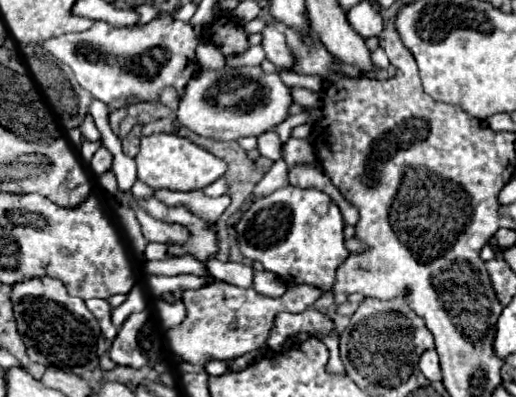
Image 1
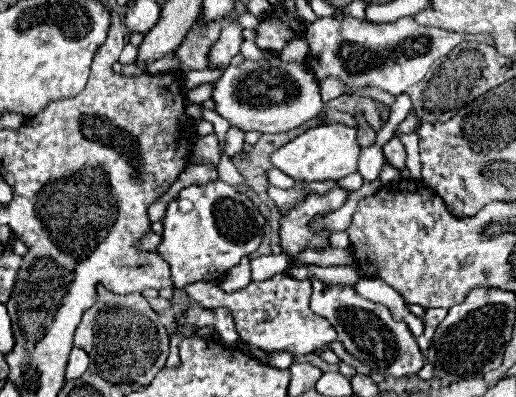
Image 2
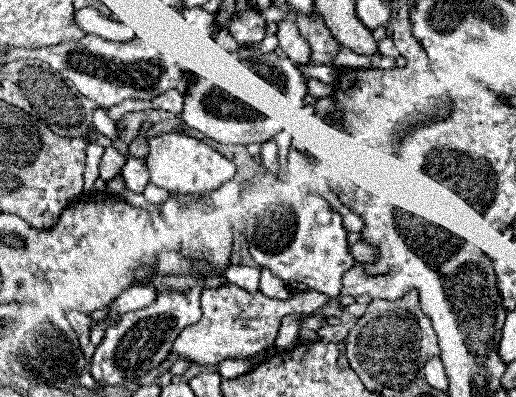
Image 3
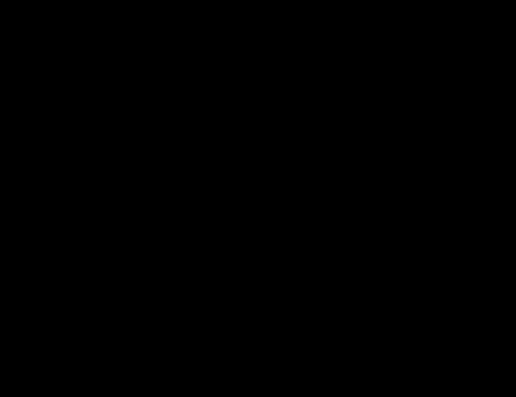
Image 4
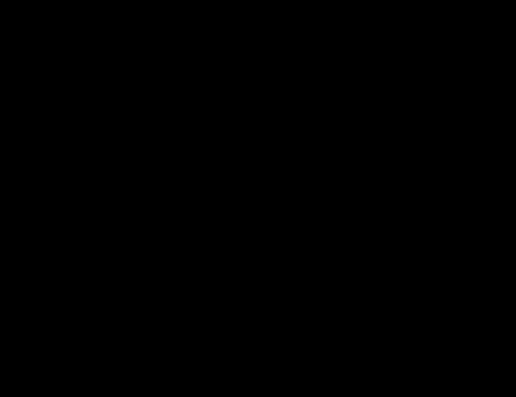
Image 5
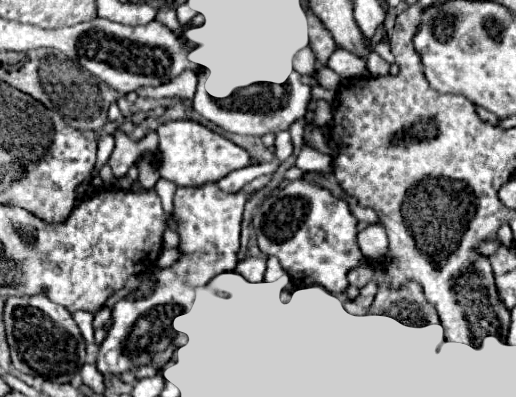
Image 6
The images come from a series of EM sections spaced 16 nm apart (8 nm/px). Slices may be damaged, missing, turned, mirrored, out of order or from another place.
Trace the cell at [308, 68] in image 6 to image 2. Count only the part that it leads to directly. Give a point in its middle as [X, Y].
[231, 37]

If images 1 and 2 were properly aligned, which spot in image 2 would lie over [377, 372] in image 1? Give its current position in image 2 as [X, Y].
[131, 368]

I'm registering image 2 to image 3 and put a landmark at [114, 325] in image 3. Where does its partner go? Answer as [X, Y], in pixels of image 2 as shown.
[398, 318]

